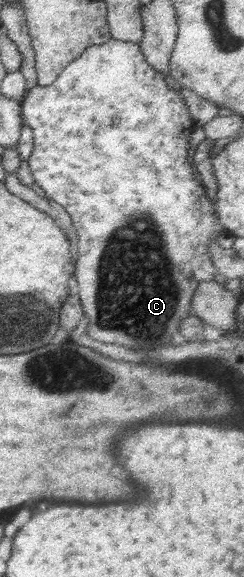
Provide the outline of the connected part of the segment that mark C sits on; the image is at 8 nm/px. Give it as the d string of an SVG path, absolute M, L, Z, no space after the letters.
M110 39L103 45L91 45L81 55L79 60L68 63L57 79L47 87L37 86L26 92L20 101L20 116L23 125L28 125L33 131L33 145L28 166L31 170L34 183L43 188L48 198L54 203L63 206L72 219L75 235L78 237L78 258L76 259L76 294L82 303L89 323L87 335L94 343L115 343L126 349L154 350L171 343L171 335L178 332L180 321L193 315L191 298L197 291L199 282L213 280L216 267L210 256L210 245L217 244L221 235L227 233L220 224L216 204L213 204L201 184L201 178L195 174L195 166L187 163L190 149L189 135L193 133L195 124L183 97L177 90L168 87L163 73L151 68L135 42L125 42Z

